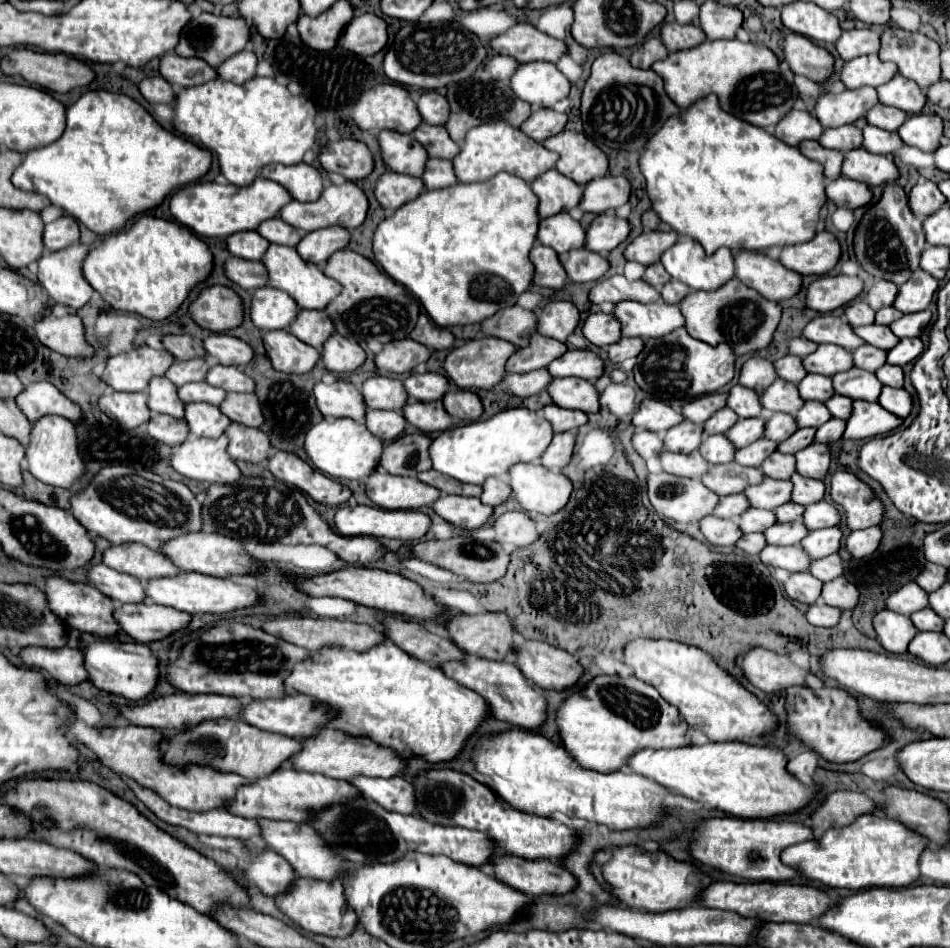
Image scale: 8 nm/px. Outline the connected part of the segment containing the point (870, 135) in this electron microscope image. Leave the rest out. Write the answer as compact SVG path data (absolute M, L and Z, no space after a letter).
M865 126L863 130L863 146L873 152L873 154L893 154L897 152L899 148L903 148L903 140L899 138L897 132L887 132L887 130L881 130L881 128L875 128L875 126Z

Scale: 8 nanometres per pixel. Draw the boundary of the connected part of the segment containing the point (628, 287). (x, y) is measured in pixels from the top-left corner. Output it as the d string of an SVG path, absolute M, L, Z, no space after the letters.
M611 276L611 278L603 278L599 280L591 292L589 298L593 304L601 304L601 302L621 302L621 300L635 300L635 302L659 302L661 294L657 292L657 288L645 284L643 280L637 282L629 282L625 276Z

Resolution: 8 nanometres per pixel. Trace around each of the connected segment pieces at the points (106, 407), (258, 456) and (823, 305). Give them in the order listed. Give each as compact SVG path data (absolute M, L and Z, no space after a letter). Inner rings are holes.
M113 392L101 396L99 408L123 428L137 428L151 420L147 400L145 392Z
M233 422L225 434L229 436L229 454L233 460L245 460L251 464L265 464L265 460L269 460L271 444L259 428Z
M821 276L807 288L807 306L817 312L831 312L855 300L863 290L857 276Z

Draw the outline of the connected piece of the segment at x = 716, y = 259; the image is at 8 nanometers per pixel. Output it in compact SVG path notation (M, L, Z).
M679 236L679 242L663 252L661 264L671 274L671 278L691 286L693 290L721 288L721 284L725 284L731 278L735 278L735 264L733 264L733 254L731 254L729 248L719 248L713 256L707 256L705 250L701 248L701 244L691 240L691 238L687 238L687 236Z

